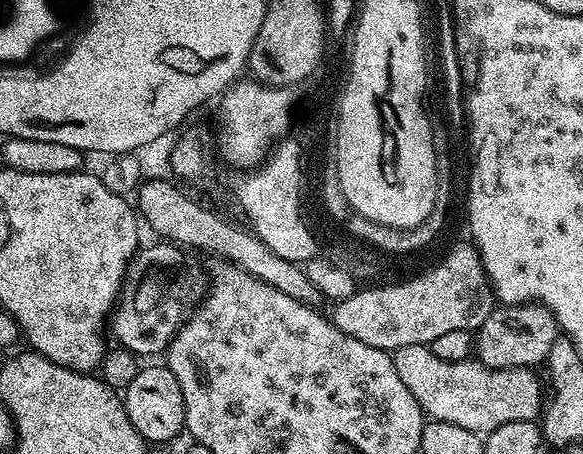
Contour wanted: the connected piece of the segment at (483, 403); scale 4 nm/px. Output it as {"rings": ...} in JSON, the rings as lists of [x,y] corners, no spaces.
{"rings":[[[422,344],[400,347],[393,350],[391,357],[401,383],[420,403],[423,414],[435,421],[456,423],[465,430],[485,435],[506,423],[535,420],[543,410],[542,383],[531,368],[488,368],[470,357],[446,361]]]}

